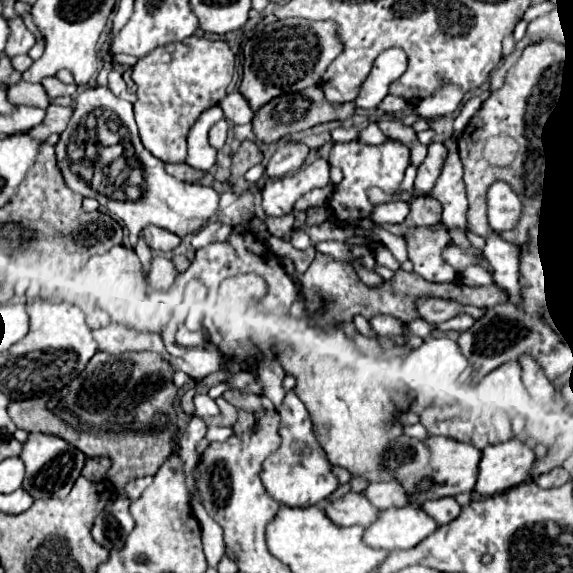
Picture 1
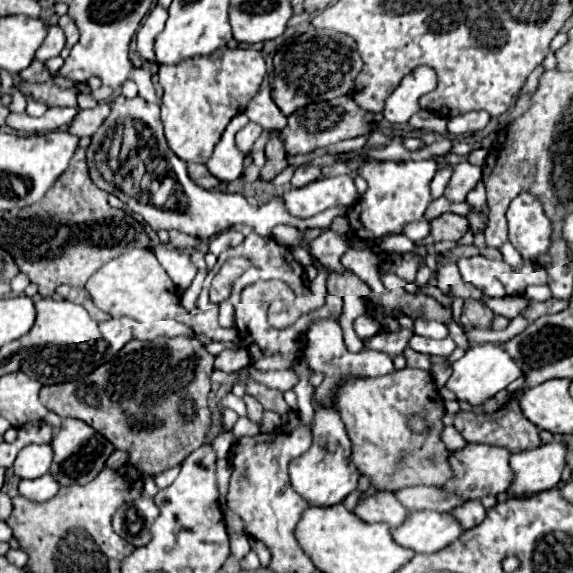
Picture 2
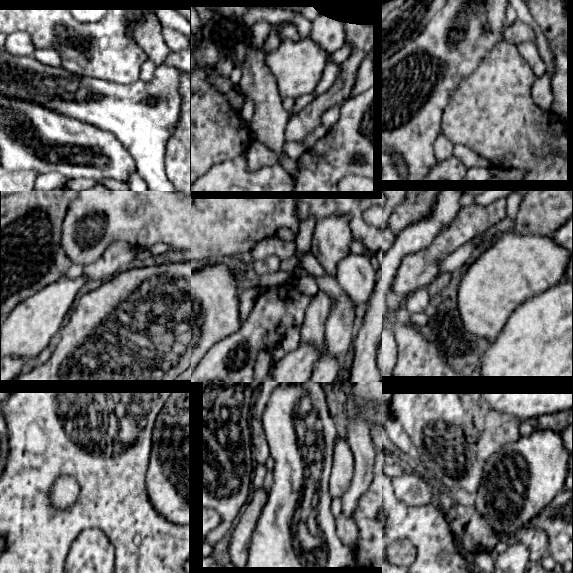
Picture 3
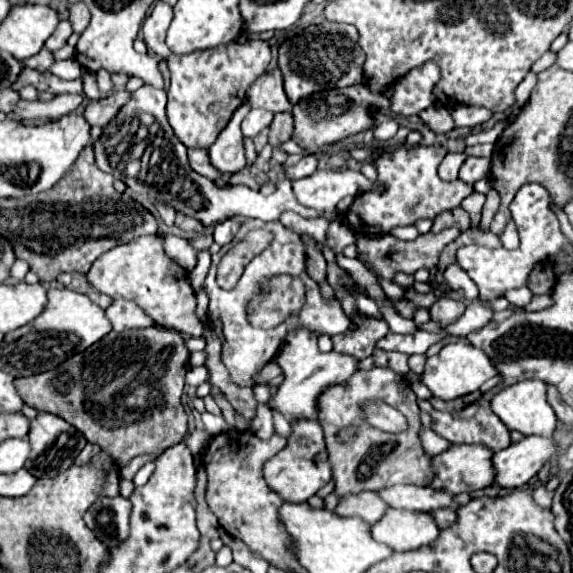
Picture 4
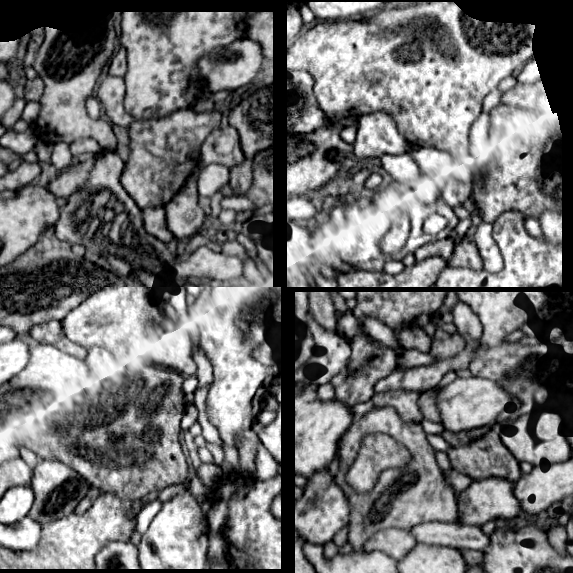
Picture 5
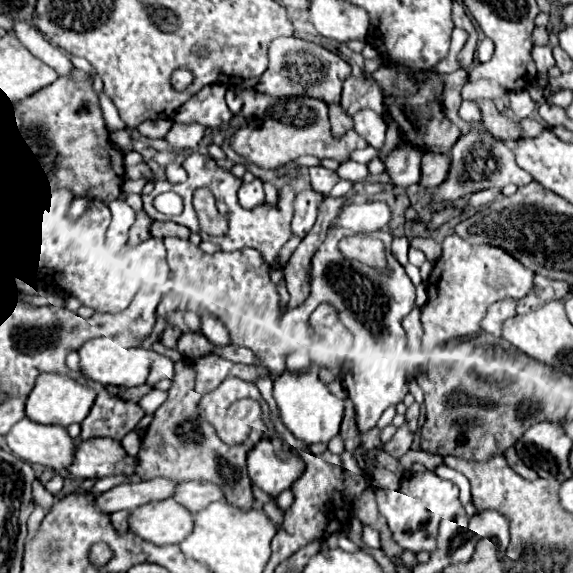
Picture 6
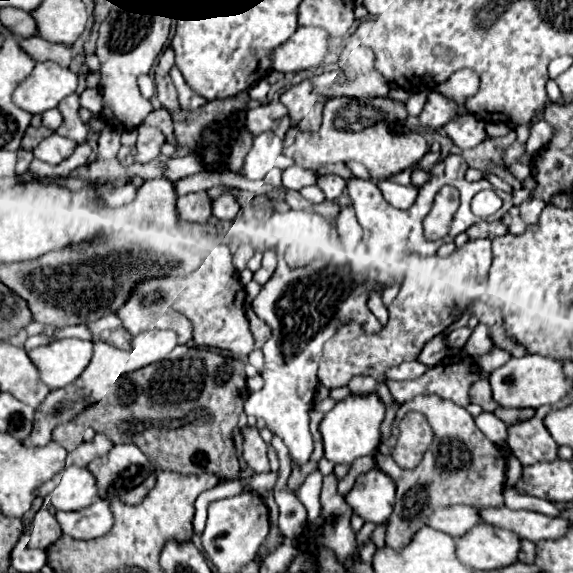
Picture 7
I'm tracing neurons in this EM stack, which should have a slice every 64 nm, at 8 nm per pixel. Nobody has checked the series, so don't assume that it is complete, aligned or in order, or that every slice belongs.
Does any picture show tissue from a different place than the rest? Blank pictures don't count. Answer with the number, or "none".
3

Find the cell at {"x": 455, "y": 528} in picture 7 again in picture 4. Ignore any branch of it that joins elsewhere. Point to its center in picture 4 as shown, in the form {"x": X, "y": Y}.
{"x": 366, "y": 505}

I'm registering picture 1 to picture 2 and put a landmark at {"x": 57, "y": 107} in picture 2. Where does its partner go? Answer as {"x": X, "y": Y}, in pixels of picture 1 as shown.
{"x": 29, "y": 107}

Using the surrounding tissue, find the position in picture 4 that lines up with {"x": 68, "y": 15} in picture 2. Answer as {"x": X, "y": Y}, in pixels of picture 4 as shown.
{"x": 75, "y": 3}

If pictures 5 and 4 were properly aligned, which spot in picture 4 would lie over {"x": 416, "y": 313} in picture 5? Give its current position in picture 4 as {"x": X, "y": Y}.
{"x": 412, "y": 276}

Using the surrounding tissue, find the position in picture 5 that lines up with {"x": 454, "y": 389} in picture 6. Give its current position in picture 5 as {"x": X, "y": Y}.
{"x": 149, "y": 423}

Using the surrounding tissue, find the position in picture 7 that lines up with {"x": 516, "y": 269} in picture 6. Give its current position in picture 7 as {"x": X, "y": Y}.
{"x": 136, "y": 310}

